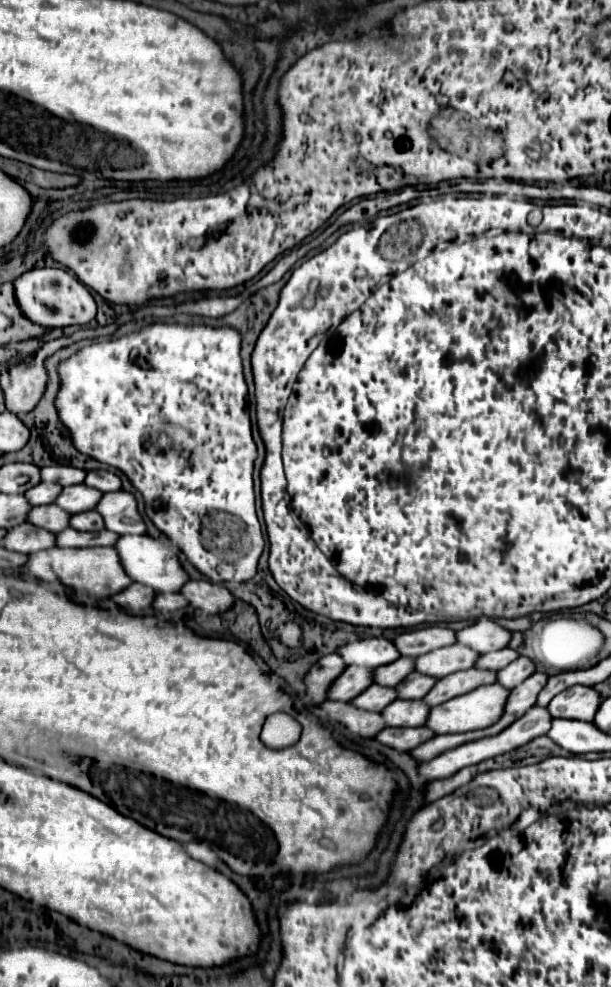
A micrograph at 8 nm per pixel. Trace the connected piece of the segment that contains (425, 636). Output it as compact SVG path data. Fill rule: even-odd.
M438 625L404 631L394 641L400 655L408 655L408 657L418 657L422 653L430 653L434 649L454 645L454 643L456 643L456 631Z

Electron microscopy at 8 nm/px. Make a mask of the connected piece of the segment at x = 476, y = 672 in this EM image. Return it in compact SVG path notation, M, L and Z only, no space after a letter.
M466 669L466 671L456 671L452 675L442 677L432 691L424 697L424 701L434 707L440 703L446 703L448 699L454 699L458 695L470 693L474 687L482 687L482 685L490 685L496 683L496 671L488 671L488 669Z

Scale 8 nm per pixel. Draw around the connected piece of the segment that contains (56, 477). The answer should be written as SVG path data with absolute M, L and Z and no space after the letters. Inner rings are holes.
M50 467L50 481L60 481L62 485L82 483L84 477L86 477L84 469L76 469L76 467Z

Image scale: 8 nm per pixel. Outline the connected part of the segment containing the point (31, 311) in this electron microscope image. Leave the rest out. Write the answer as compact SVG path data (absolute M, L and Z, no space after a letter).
M32 269L14 281L16 299L30 321L50 327L86 325L96 317L96 301L90 289L64 269Z

